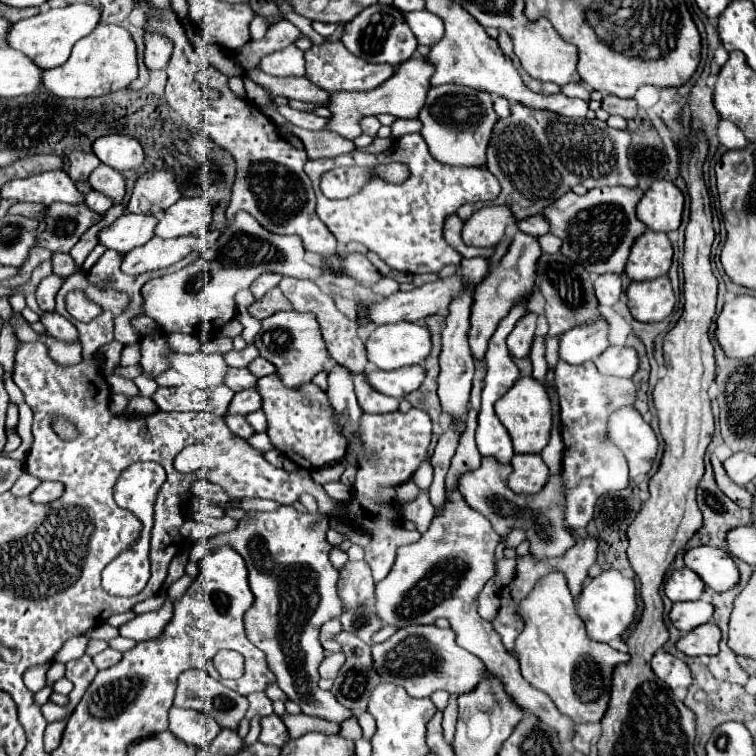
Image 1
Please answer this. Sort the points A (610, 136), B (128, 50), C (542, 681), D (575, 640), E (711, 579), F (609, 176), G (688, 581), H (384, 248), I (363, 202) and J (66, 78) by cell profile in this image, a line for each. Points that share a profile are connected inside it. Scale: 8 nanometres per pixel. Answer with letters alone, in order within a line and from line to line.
A F
B J
C D
E
G
H I

